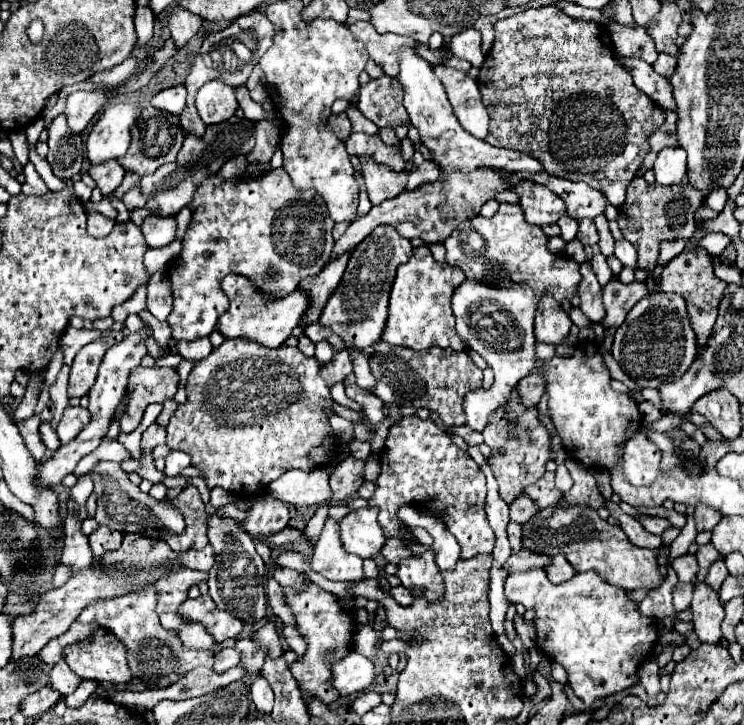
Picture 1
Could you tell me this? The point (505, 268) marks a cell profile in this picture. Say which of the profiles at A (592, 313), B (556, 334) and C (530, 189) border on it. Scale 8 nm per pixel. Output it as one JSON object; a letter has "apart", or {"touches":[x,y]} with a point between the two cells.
{"A":{"touches":[580,278]},"B":{"touches":[551,296]},"C":{"touches":[526,218]}}

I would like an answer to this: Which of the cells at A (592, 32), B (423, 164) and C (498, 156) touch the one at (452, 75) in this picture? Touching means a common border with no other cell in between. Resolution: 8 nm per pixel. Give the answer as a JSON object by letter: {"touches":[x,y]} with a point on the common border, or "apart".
{"A":{"touches":[484,107]},"B":"apart","C":{"touches":[452,107]}}

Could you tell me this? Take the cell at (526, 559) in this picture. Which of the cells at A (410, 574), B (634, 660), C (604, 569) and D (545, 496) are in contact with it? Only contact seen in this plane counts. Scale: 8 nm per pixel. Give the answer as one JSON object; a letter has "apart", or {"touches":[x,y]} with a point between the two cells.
{"A":"apart","B":{"touches":[528,570]},"C":{"touches":[537,552]},"D":"apart"}

